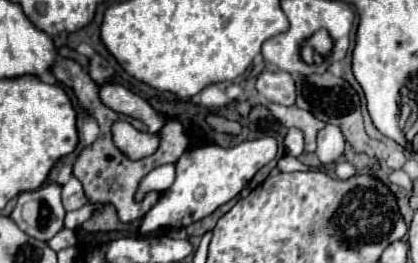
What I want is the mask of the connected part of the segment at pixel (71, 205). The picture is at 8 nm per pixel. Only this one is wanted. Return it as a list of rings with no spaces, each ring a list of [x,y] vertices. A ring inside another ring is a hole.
[[[74,176],[62,186],[61,196],[62,202],[64,202],[64,208],[68,212],[70,210],[78,210],[78,208],[82,208],[88,202],[88,198],[86,198],[86,194],[82,190],[80,180],[76,180]]]

